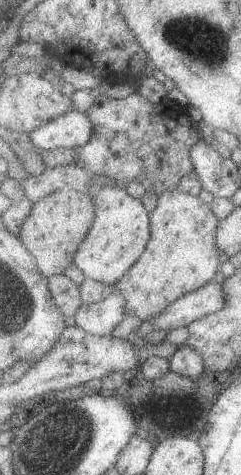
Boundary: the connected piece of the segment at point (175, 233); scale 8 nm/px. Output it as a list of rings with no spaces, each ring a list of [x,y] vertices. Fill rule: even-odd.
[[[168,189],[161,194],[160,206],[151,214],[153,237],[145,255],[128,271],[115,290],[126,295],[128,313],[150,322],[165,313],[172,303],[191,292],[221,279],[222,249],[218,247],[218,229],[221,220],[211,204],[180,189]]]

